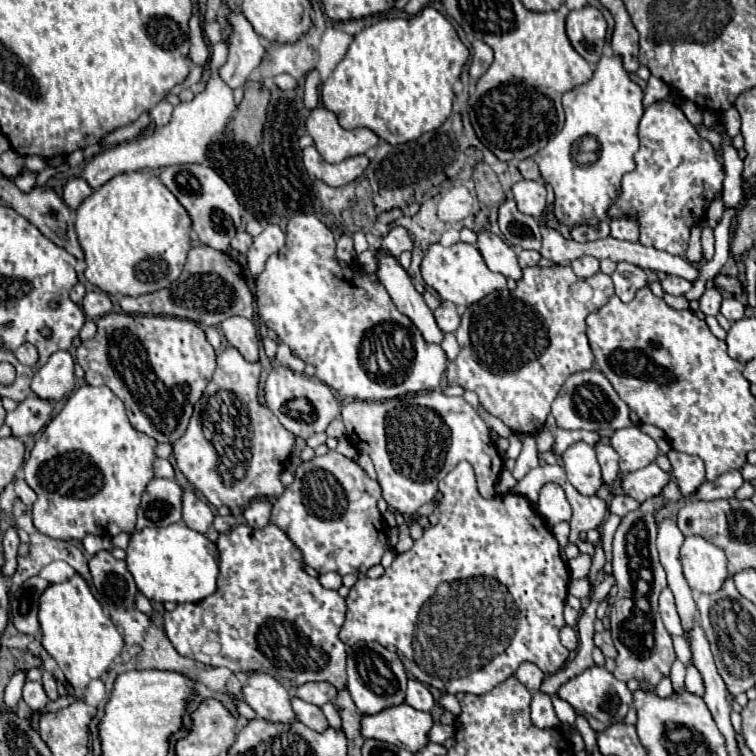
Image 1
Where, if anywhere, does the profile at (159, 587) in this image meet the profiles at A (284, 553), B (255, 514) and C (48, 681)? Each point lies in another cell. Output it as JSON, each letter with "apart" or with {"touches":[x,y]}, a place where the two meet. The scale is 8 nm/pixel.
{"A":{"touches":[216,586]},"B":"apart","C":"apart"}

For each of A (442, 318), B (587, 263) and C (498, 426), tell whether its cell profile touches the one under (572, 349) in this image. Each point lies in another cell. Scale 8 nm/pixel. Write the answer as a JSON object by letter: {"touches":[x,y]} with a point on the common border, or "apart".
{"A":{"touches":[459,323]},"B":{"touches":[578,276]},"C":{"touches":[497,418]}}

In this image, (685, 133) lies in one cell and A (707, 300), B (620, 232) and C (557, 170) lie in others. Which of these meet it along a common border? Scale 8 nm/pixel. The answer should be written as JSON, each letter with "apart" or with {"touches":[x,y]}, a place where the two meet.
{"A":"apart","B":{"touches":[633,220]},"C":{"touches":[629,171]}}

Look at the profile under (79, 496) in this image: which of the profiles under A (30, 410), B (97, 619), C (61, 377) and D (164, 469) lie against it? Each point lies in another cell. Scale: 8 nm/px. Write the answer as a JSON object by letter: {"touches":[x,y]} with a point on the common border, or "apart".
{"A":{"touches":[46,424]},"B":"apart","C":{"touches":[68,394]},"D":{"touches":[153,467]}}

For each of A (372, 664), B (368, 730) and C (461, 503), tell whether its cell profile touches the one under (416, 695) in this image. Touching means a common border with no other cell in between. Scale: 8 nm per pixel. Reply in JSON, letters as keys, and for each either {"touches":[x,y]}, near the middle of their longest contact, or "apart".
{"A":{"touches":[405,689]},"B":{"touches":[416,708]},"C":{"touches":[418,680]}}

